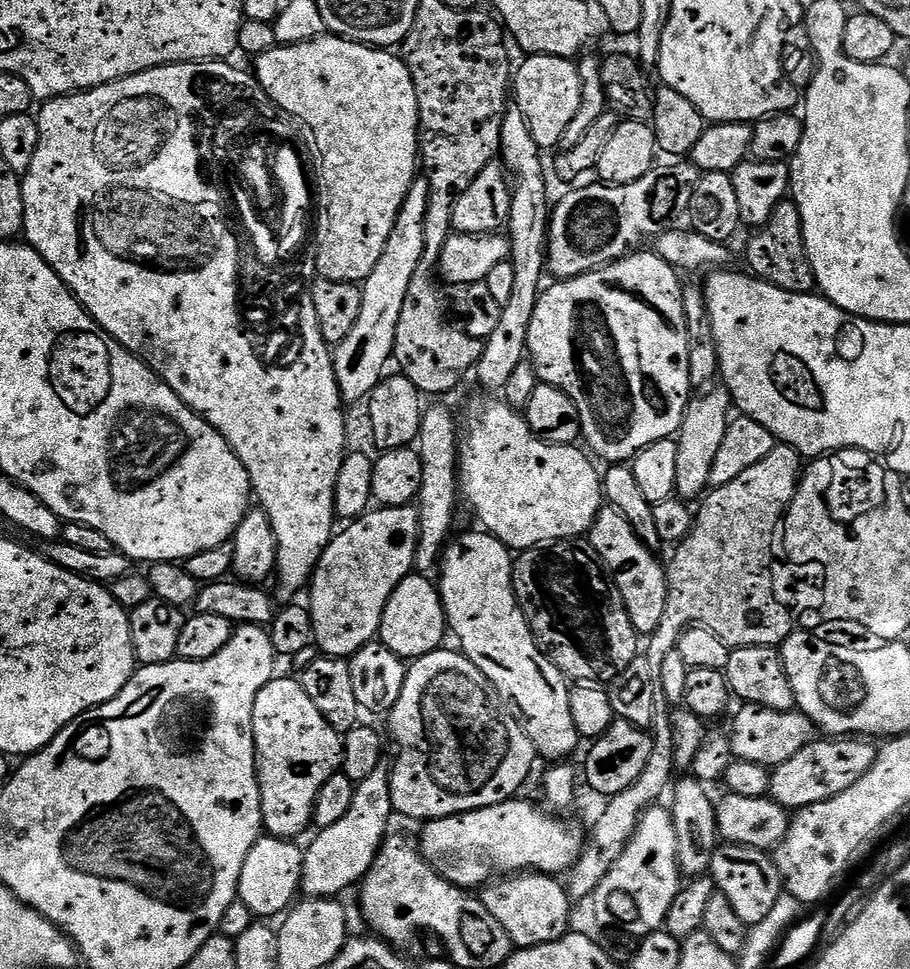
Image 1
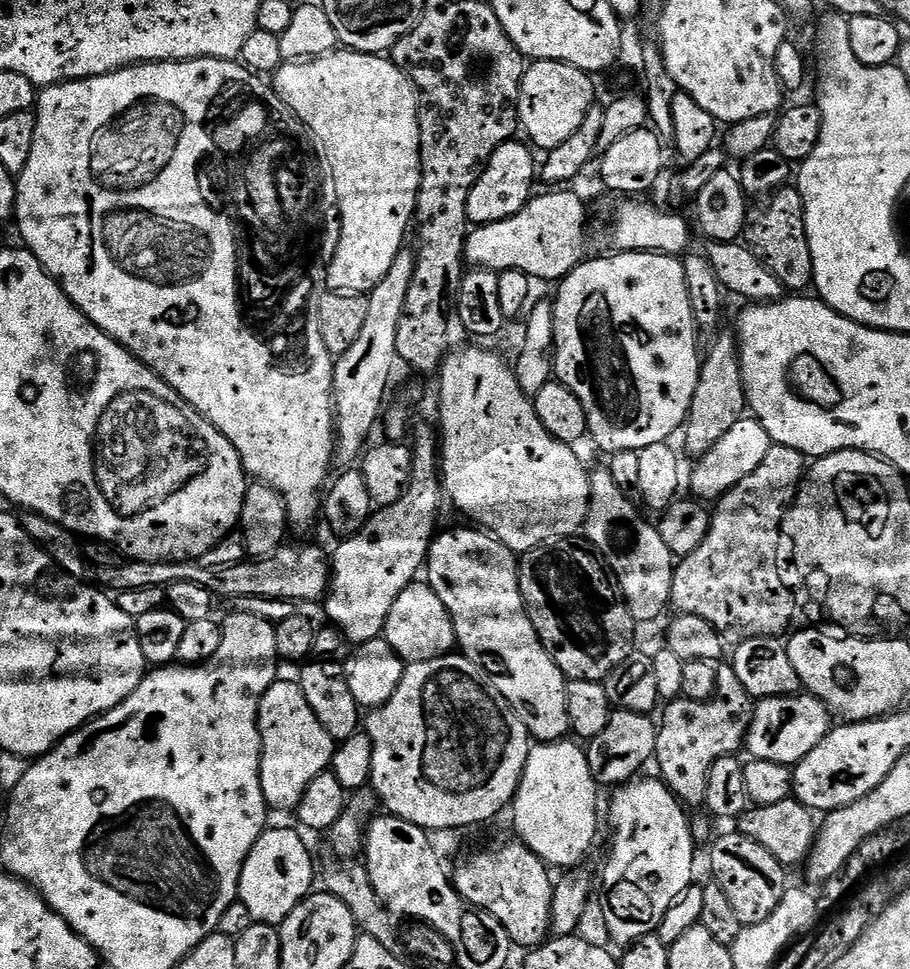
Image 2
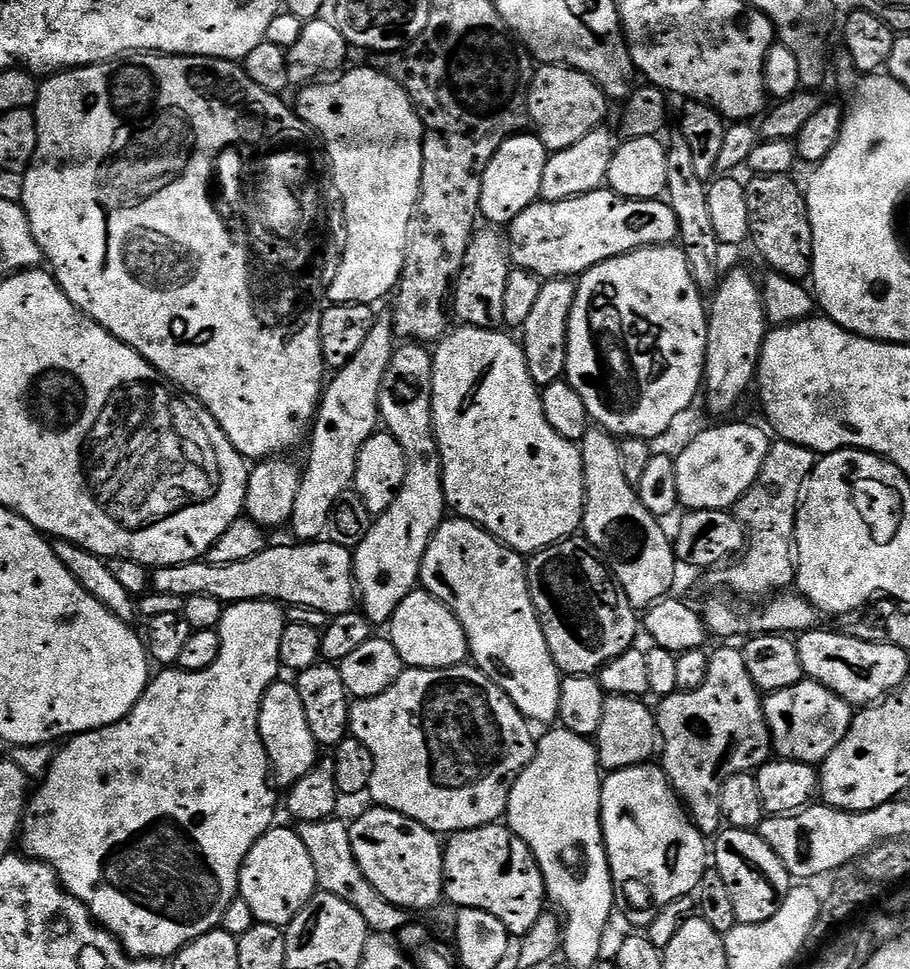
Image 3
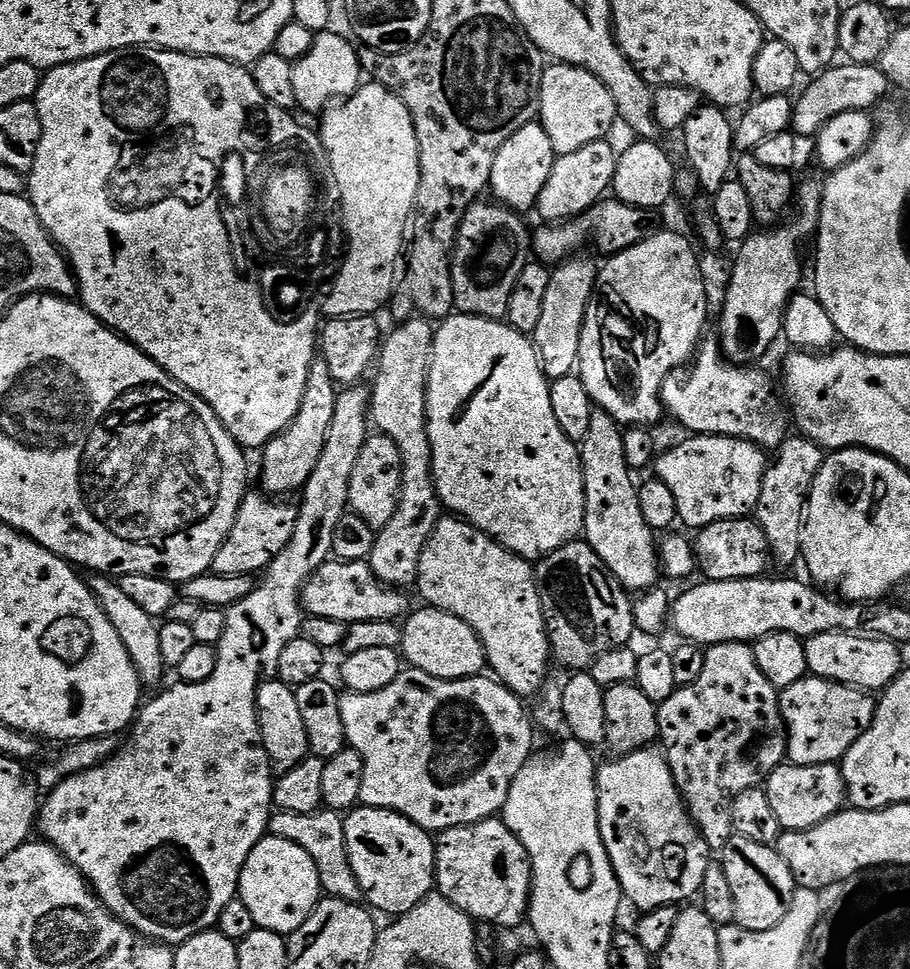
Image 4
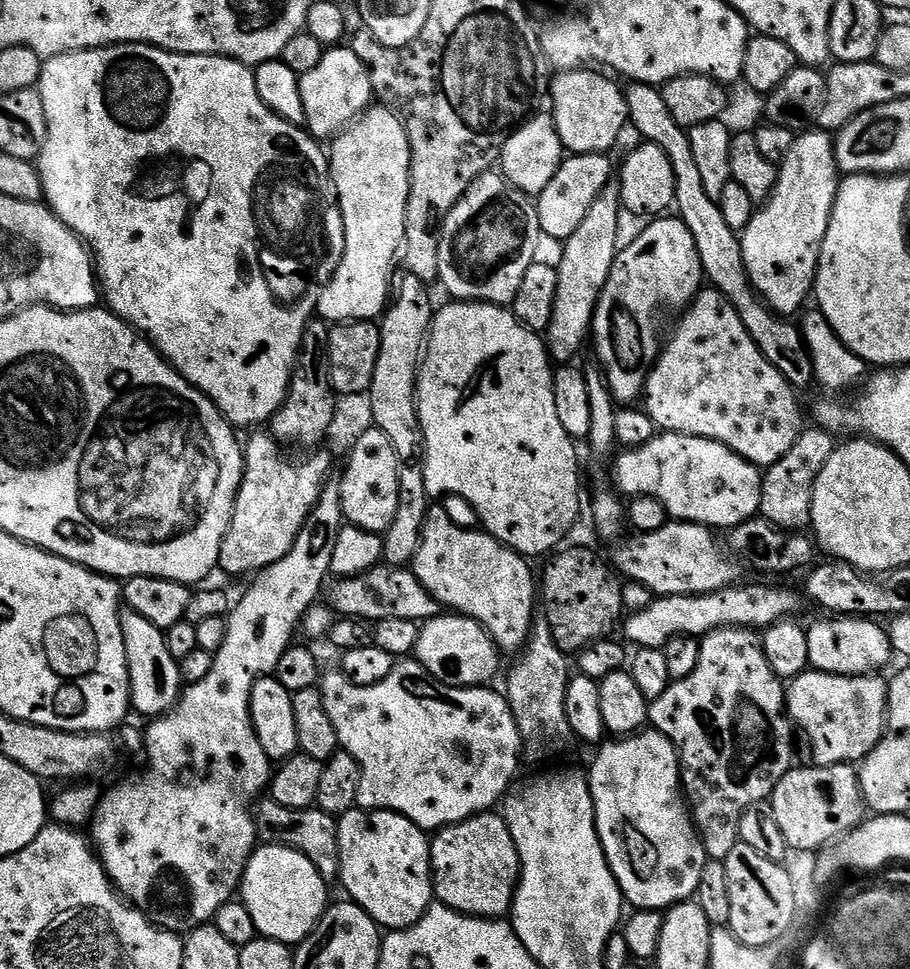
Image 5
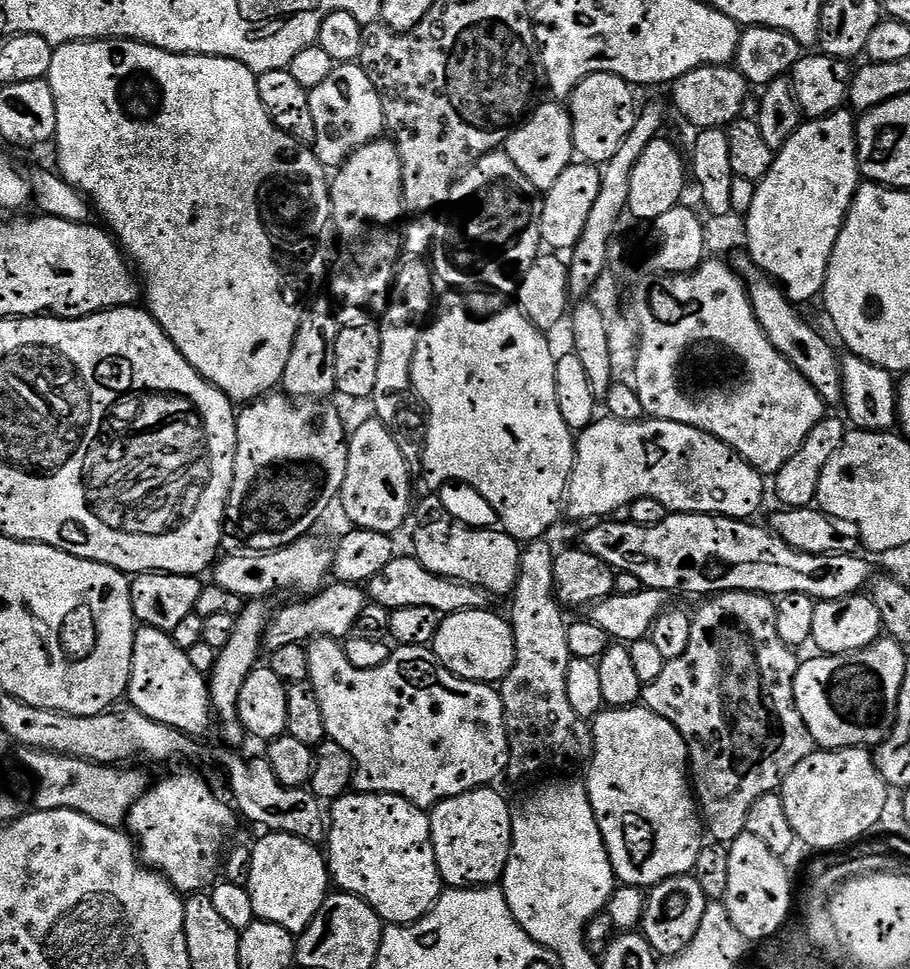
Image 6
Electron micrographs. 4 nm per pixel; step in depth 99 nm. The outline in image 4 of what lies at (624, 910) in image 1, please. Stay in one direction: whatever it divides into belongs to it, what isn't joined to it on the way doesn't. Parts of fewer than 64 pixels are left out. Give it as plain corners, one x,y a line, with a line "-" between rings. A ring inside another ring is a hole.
663,751
631,752
629,756
612,758
609,764
601,763
596,774
596,790
600,794
600,837
616,872
623,899
640,908
641,913
667,904
683,905
688,902
683,900
691,896
693,899
700,891
702,878
706,878
710,849
692,823

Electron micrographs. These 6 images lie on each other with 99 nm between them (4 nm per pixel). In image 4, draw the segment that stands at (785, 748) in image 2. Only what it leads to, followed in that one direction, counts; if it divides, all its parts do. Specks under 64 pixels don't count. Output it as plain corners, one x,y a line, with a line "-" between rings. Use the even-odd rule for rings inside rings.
811,674
780,692
780,709
788,727
787,759
798,766
836,764
854,746
854,742
870,725
877,701
871,700
863,688
851,688
824,676

